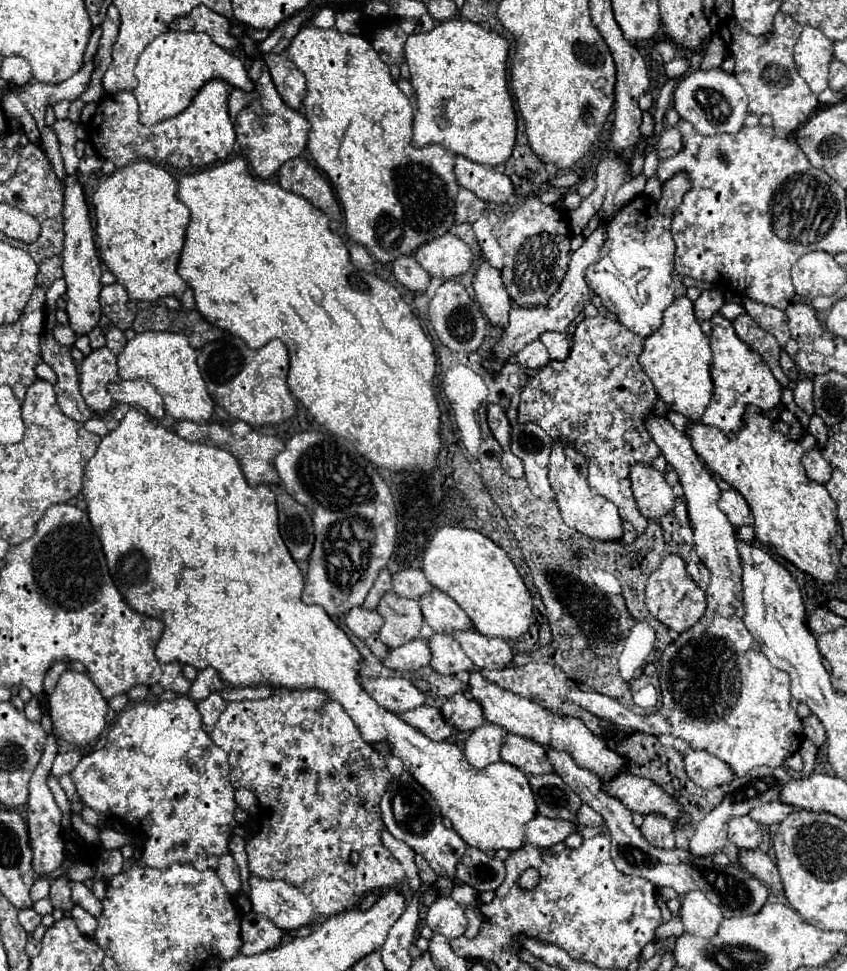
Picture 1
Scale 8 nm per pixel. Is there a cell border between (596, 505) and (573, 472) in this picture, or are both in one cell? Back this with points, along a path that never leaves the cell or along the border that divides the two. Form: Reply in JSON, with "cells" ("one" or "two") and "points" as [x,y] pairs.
{"cells":"one","points":[[578,497]]}

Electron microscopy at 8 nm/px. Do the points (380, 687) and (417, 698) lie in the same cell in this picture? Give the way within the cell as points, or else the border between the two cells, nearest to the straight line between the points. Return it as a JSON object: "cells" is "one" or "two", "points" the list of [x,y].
{"cells":"one","points":[[408,696]]}

